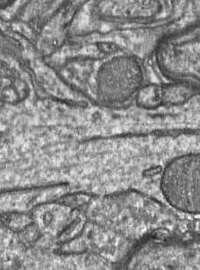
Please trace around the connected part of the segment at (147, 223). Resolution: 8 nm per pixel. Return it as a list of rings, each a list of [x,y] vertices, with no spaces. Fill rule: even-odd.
[[[136,191],[107,196],[92,196],[84,207],[86,217],[100,226],[113,229],[137,243],[142,238],[167,232],[177,233],[178,217],[158,201]]]

